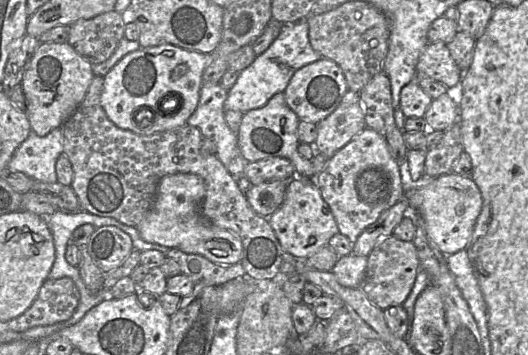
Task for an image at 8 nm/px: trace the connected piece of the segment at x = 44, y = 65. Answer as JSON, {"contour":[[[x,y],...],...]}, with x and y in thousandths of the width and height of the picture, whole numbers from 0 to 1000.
{"contour":[[[129,118],[76,121],[40,234],[49,276],[47,318],[63,372],[83,386],[123,349],[161,276],[180,214],[174,189]]]}

